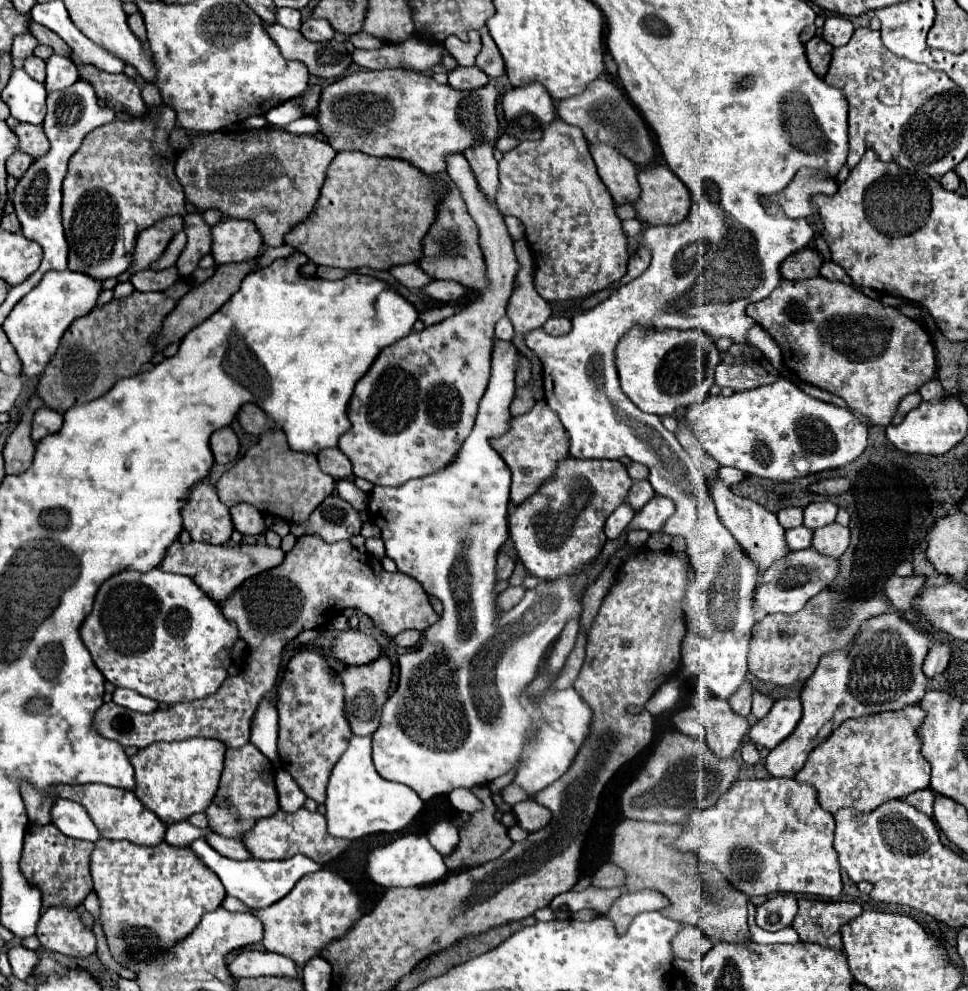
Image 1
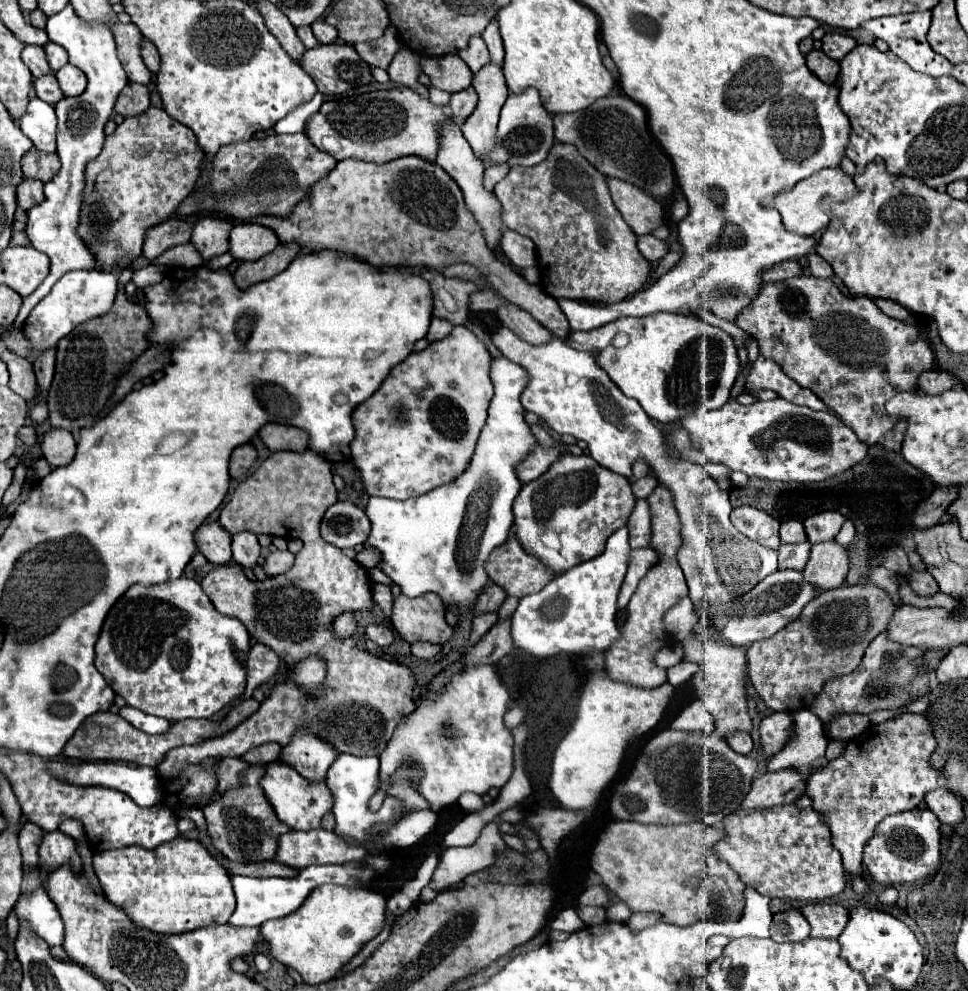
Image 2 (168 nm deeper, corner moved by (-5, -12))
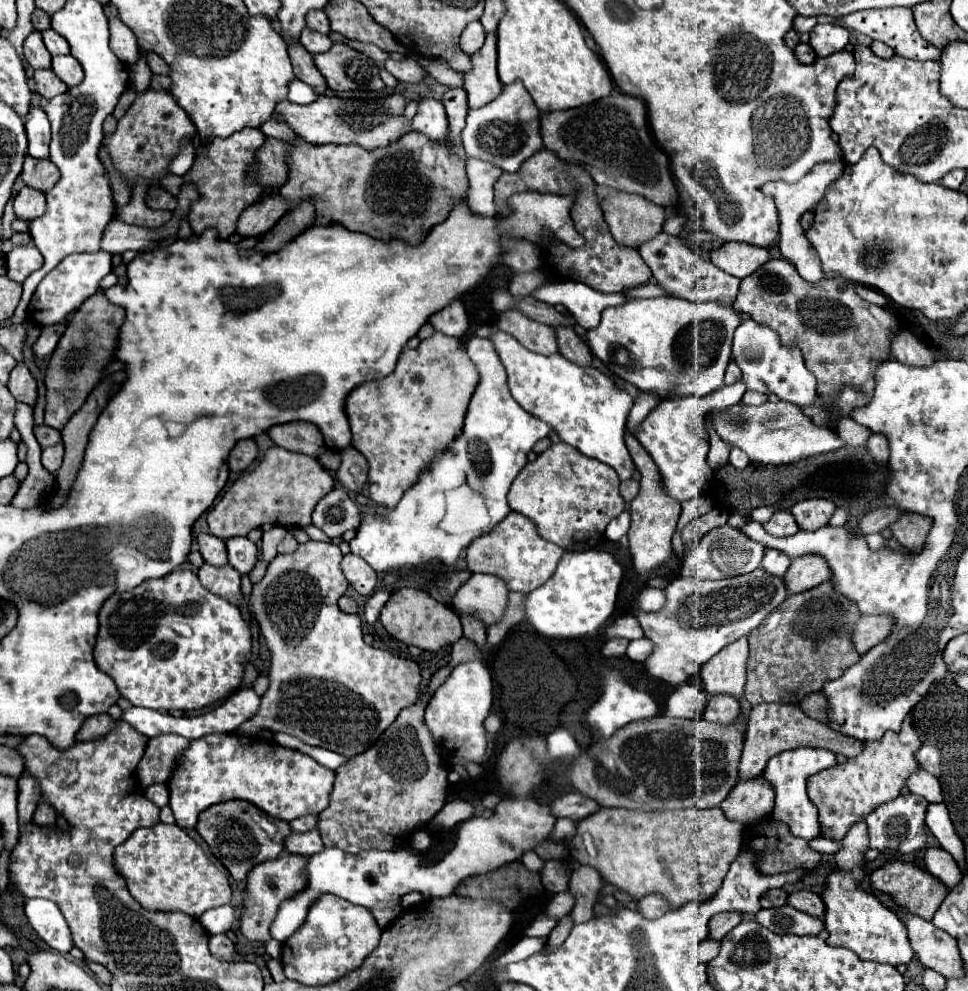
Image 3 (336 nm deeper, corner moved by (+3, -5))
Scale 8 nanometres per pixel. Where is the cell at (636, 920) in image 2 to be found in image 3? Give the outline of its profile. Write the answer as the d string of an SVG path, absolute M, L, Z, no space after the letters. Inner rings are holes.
M660 893L646 895L646 897L642 897L638 901L638 913L644 915L644 917L648 917L648 919L658 919L666 911L670 911L670 903Z

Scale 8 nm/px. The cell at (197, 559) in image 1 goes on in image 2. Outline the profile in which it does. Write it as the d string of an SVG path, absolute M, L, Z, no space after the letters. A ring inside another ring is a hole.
M274 550L262 564L266 576L278 576L278 574L286 574L294 564L294 554L290 554L288 550L280 552L280 550Z

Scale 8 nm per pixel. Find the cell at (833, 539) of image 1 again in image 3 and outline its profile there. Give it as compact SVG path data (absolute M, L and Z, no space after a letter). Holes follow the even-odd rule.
M818 555L796 557L784 575L784 583L786 583L788 593L808 591L828 579L830 579L830 567Z

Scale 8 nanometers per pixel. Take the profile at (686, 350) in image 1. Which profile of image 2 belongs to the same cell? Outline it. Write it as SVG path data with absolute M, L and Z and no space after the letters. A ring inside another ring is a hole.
M660 312L646 318L622 318L592 332L572 330L564 342L576 350L604 352L604 370L614 384L662 424L672 424L700 406L722 408L740 370L734 340L698 316Z

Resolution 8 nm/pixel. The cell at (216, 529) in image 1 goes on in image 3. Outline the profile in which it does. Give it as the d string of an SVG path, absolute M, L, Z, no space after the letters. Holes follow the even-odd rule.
M200 533L198 535L198 549L204 557L206 563L216 565L216 567L224 567L228 563L228 555L226 555L226 543L210 533Z

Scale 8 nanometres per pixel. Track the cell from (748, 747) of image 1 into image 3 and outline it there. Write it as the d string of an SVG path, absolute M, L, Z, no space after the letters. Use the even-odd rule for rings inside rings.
M712 695L708 697L706 703L706 721L716 721L716 723L734 723L734 719L740 713L740 703L736 697L730 695Z

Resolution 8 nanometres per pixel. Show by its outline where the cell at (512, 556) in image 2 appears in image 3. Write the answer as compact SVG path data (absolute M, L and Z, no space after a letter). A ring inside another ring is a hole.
M510 511L502 523L498 523L490 533L478 537L466 549L468 569L472 573L490 573L498 575L508 583L510 591L530 593L532 589L544 585L548 577L556 571L556 565L562 557L562 549L538 535L536 525L522 513Z

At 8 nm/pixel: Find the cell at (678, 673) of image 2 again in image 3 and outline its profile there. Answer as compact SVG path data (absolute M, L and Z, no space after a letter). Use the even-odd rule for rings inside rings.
M764 569L720 581L678 577L664 591L664 607L656 613L638 611L636 619L644 631L644 637L654 643L652 653L642 663L646 673L672 685L686 683L722 647L748 635L786 599L784 581L764 573Z

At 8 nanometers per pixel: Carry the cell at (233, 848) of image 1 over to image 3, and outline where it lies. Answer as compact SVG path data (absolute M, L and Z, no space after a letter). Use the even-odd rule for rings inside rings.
M284 851L278 859L260 863L248 873L248 883L244 891L244 913L240 917L240 931L248 941L266 943L272 939L270 925L276 917L278 905L282 905L282 901L292 899L296 893L300 893L306 887L306 881L308 881L306 863L308 863L308 857L292 855Z

